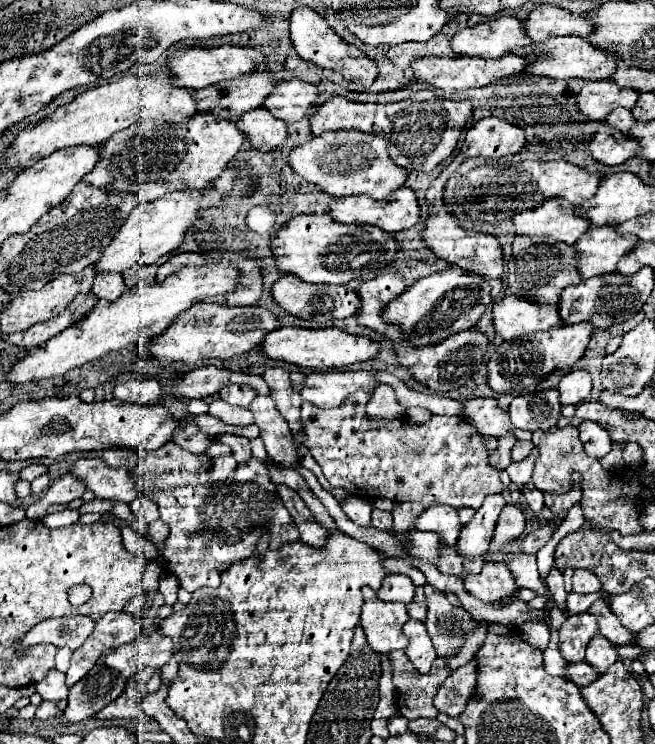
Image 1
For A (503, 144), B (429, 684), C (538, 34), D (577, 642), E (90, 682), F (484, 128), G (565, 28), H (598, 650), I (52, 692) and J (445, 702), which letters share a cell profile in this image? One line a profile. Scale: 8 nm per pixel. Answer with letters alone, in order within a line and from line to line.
A F
B
C G
D
E
H
I
J

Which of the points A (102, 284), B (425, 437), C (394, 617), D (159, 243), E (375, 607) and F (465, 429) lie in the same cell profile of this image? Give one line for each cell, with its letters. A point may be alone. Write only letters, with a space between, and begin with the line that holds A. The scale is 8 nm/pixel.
A
B F
C E
D

